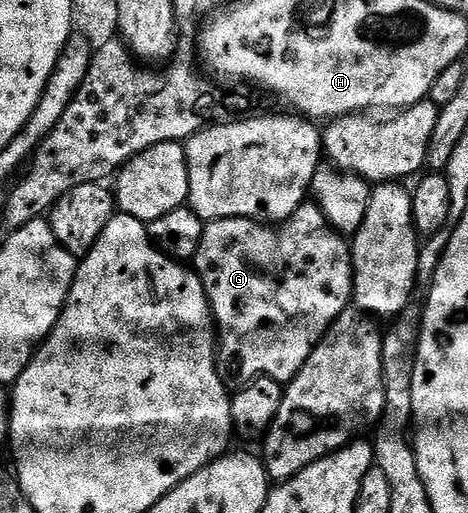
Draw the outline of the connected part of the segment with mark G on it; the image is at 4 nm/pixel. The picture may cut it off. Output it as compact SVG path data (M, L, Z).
M307 201L298 209L298 214L293 219L285 220L282 227L277 231L277 226L267 225L257 218L252 219L215 219L207 222L202 229L202 240L200 249L194 254L192 260L193 270L201 279L206 298L210 300L210 310L213 322L222 330L222 351L230 358L236 374L242 381L253 381L259 377L274 379L278 383L286 385L291 379L295 379L298 370L308 361L308 357L314 352L315 347L321 339L325 339L327 331L334 322L351 306L354 298L354 260L352 258L352 247L349 242L326 219L326 214L317 202Z

